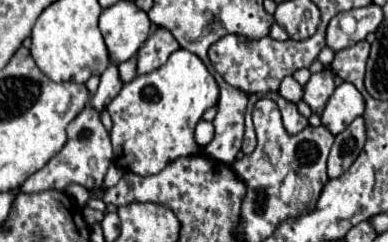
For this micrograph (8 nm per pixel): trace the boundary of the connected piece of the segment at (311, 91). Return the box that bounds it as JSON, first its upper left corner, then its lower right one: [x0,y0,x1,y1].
[303,69,335,115]

